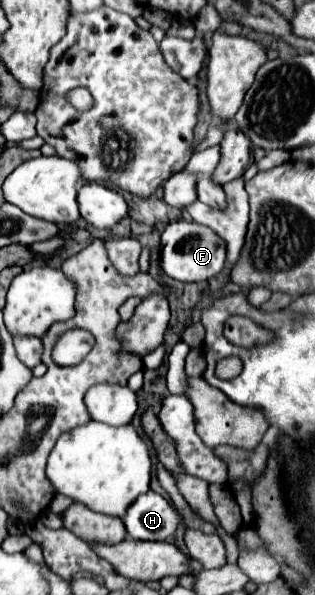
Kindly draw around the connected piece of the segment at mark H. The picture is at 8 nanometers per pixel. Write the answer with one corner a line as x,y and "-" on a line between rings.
148,491
130,505
122,521
132,539
168,541
184,523
184,517
160,493

